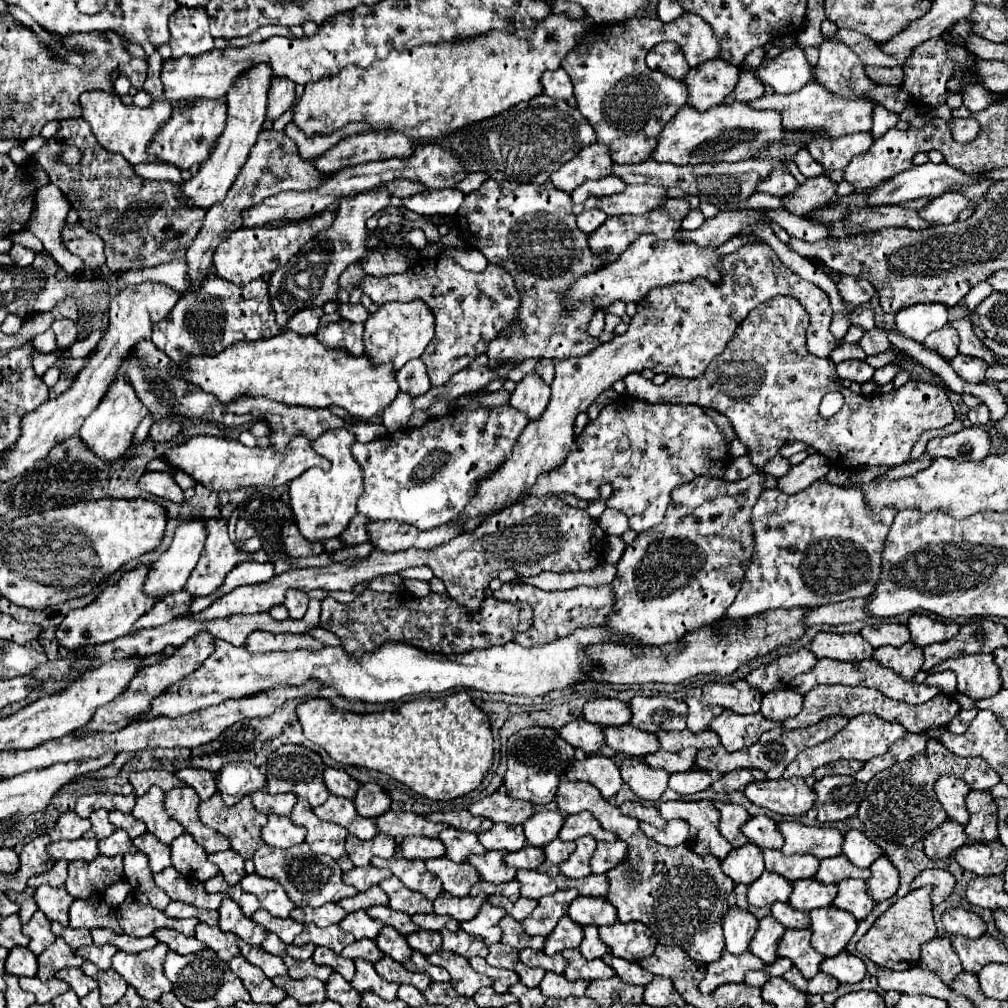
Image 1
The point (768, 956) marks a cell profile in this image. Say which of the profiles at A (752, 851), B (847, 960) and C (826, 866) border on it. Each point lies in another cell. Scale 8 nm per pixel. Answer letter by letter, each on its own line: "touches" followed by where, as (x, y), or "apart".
A: apart
B: apart
C: apart

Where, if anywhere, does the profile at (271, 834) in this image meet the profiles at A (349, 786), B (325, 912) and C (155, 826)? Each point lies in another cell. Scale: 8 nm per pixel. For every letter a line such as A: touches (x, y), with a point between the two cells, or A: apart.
A: apart
B: apart
C: apart

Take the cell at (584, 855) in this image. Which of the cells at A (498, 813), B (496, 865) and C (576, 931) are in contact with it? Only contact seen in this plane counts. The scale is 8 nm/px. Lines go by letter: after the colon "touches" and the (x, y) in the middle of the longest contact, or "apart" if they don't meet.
A: apart
B: apart
C: apart

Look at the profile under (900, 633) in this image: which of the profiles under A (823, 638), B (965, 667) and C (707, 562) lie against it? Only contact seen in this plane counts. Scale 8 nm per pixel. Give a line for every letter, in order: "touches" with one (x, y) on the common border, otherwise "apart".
A: touches (866, 641)
B: apart
C: apart

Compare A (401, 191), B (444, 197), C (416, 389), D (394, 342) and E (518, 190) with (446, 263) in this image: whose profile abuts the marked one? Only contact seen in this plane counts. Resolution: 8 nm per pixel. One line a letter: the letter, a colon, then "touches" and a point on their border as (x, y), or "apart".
A: apart
B: apart
C: touches (426, 370)
D: touches (428, 309)
E: touches (516, 289)

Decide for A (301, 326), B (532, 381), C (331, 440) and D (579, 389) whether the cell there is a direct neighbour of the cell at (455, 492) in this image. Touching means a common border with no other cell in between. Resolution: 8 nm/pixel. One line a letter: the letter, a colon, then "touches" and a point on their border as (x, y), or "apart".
A: apart
B: touches (519, 410)
C: touches (363, 475)
D: touches (492, 471)

